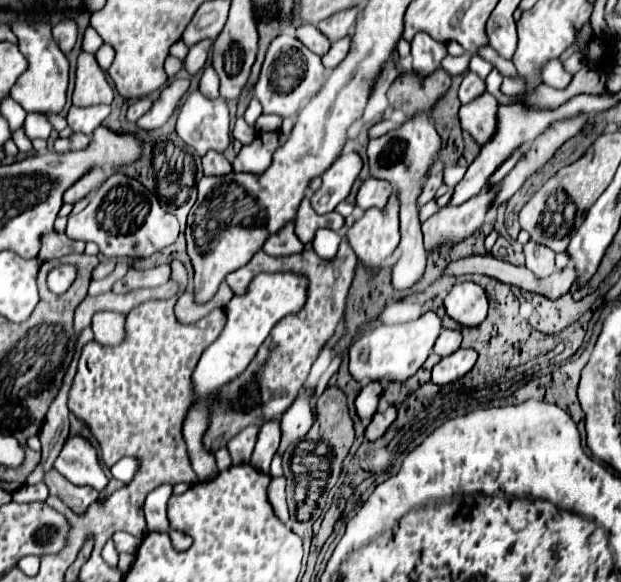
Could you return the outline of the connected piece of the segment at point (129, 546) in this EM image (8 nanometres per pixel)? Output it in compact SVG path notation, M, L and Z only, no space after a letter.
M115 532L111 536L111 540L113 540L117 552L131 552L131 554L135 554L137 548L139 548L139 544L141 544L139 538L135 538L135 536L127 534L127 532Z

